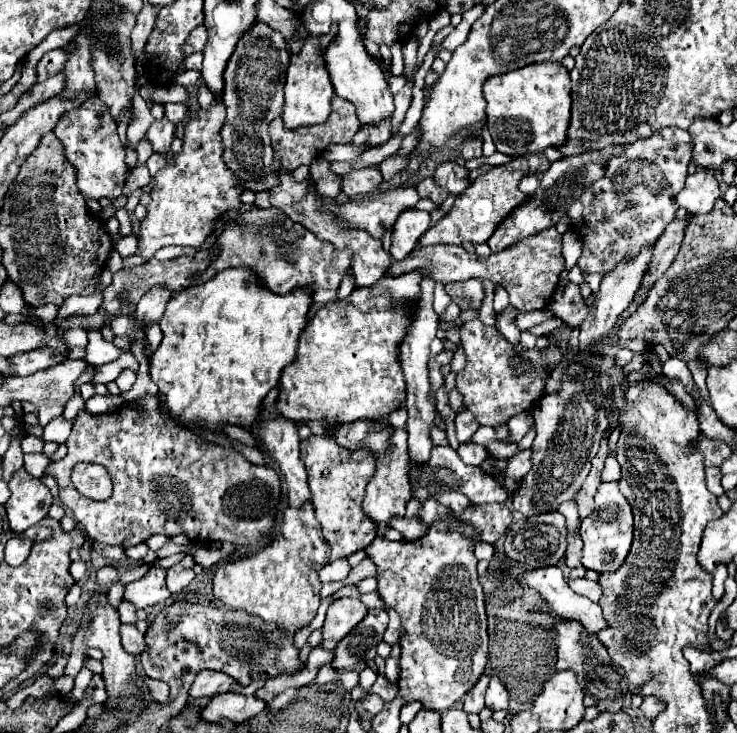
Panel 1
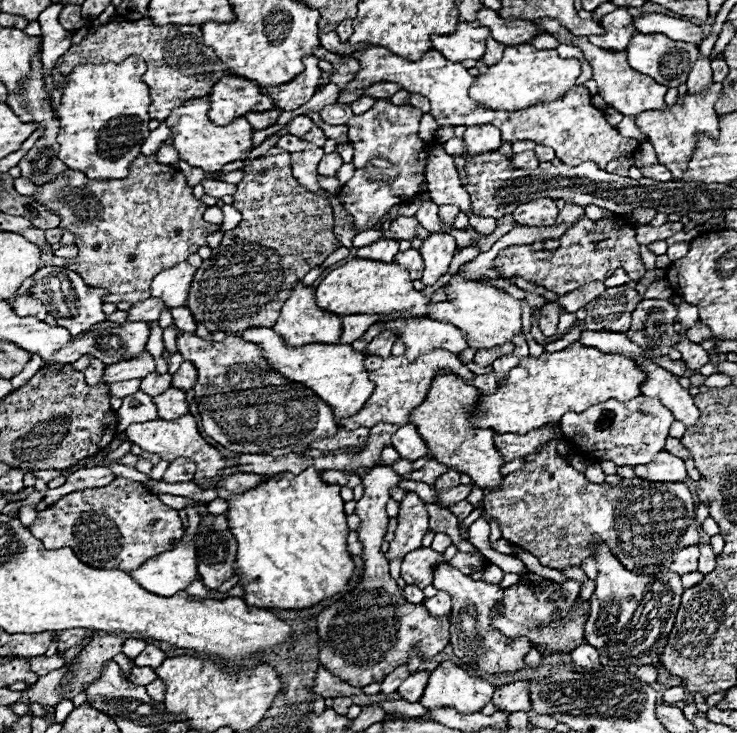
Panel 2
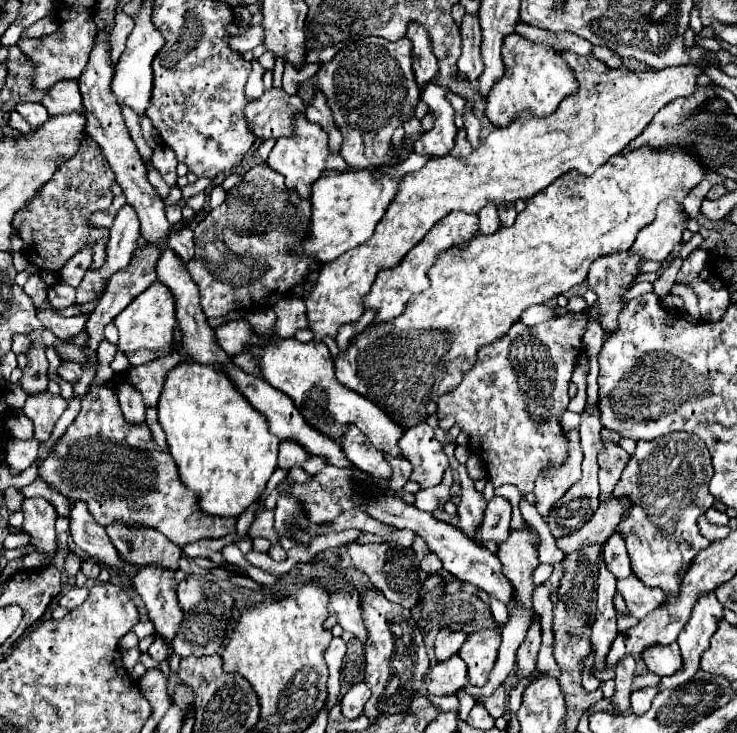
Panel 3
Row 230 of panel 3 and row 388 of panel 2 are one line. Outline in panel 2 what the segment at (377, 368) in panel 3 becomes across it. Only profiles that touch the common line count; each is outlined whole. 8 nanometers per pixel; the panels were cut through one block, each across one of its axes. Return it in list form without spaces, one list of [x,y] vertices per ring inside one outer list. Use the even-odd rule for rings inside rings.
[[[574,342],[554,354],[544,352],[538,358],[522,358],[494,394],[478,396],[476,408],[470,412],[470,422],[474,428],[492,428],[496,434],[526,434],[528,430],[560,422],[562,414],[566,412],[584,412],[598,402],[606,402],[608,398],[632,400],[640,394],[644,378],[644,372],[634,360]]]

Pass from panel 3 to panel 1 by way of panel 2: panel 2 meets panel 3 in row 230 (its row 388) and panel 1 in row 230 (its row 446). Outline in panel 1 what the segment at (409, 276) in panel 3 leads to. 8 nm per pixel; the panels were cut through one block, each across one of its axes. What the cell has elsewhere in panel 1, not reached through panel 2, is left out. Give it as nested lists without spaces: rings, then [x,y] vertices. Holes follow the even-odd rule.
[[[540,152],[540,154],[530,154],[530,156],[518,156],[506,166],[496,166],[492,170],[486,170],[484,174],[480,174],[468,186],[468,190],[462,196],[456,198],[452,210],[438,224],[434,224],[426,232],[426,236],[420,238],[420,246],[428,246],[428,244],[462,244],[462,242],[484,244],[494,234],[498,224],[516,206],[522,206],[528,200],[528,196],[522,194],[520,188],[518,188],[520,180],[526,174],[532,174],[532,172],[546,172],[546,168],[550,168],[550,162]]]

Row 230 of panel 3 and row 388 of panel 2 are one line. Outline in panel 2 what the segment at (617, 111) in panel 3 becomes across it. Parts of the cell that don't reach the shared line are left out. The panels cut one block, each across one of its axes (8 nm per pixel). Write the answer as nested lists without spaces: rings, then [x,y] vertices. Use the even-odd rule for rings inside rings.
[[[426,352],[422,356],[418,356],[416,360],[408,360],[404,356],[388,356],[388,358],[380,358],[380,356],[366,356],[364,358],[364,368],[368,370],[370,380],[376,384],[370,400],[364,404],[364,408],[342,420],[342,426],[346,430],[356,430],[356,428],[372,428],[374,424],[380,422],[388,422],[388,424],[406,424],[408,422],[408,414],[410,410],[414,410],[416,406],[420,406],[428,394],[432,376],[436,370],[450,370],[456,372],[458,376],[462,376],[464,380],[472,380],[476,374],[472,374],[460,360],[456,354],[452,352]]]

